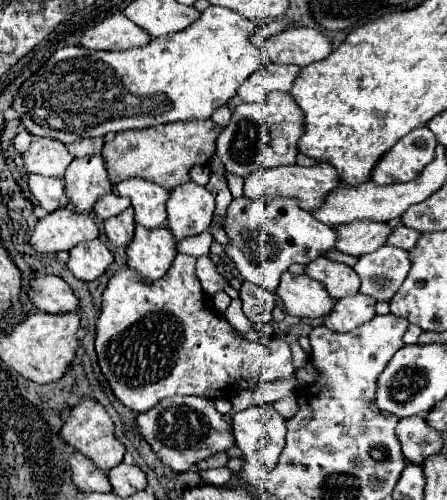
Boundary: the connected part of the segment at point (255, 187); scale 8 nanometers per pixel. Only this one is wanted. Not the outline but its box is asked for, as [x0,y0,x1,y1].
[245,163,339,211]

